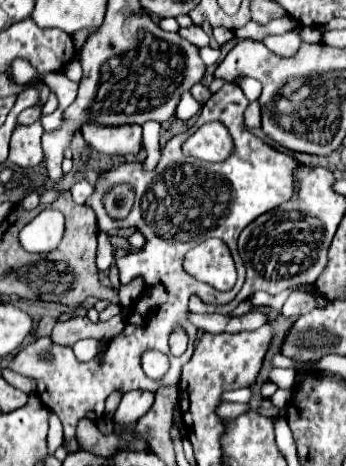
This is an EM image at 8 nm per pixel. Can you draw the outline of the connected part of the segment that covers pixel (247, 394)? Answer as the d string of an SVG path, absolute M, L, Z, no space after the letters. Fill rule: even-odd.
M241 388L238 390L232 390L225 392L221 399L223 402L239 402L248 403L252 397L252 393L249 388Z

